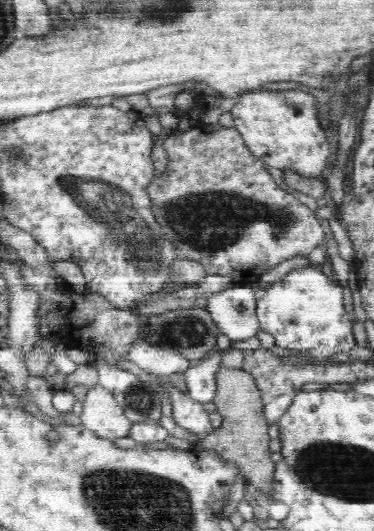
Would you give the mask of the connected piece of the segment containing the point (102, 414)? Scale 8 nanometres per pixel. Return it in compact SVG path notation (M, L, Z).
M96 383L89 389L83 404L79 416L83 427L111 442L128 436L131 422L125 417L113 395L101 384Z

